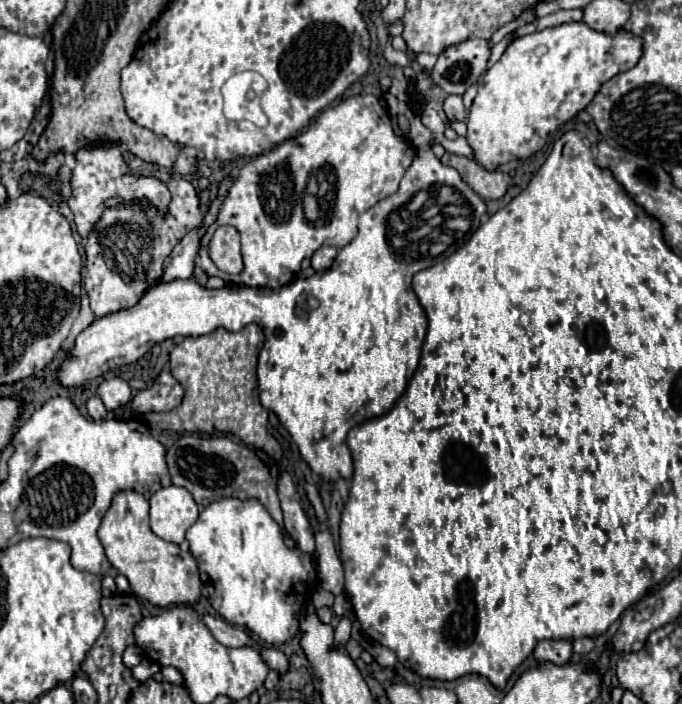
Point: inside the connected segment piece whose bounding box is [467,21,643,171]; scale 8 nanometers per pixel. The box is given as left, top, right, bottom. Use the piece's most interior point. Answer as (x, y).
(543, 80)

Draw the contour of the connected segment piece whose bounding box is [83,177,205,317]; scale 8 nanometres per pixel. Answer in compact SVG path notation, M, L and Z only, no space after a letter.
M171 177L165 183L171 191L167 213L161 215L159 209L149 203L149 199L135 199L129 203L125 203L123 199L109 199L109 203L105 203L103 215L87 235L87 277L83 285L95 317L137 305L141 295L145 295L147 289L155 287L161 281L163 261L171 255L173 247L189 231L201 227L205 211L193 183L183 177Z

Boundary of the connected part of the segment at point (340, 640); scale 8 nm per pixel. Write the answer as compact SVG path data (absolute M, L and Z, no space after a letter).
M341 619L339 625L335 627L335 649L345 649L349 637L351 637L351 621Z

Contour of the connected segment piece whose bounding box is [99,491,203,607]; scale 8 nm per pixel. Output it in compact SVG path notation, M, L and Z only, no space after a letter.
M123 491L103 517L99 539L109 563L129 579L131 593L157 607L195 605L203 599L199 569L193 555L175 543L163 541L149 527L149 501L135 491Z

